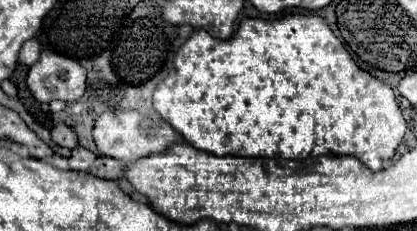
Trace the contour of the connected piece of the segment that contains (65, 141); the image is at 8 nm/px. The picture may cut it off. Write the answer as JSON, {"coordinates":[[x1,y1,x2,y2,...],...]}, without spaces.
{"coordinates":[[58,123,54,129,52,129,52,143,58,145,58,147,66,147,66,149,74,149,76,147,76,135,74,131,64,125,64,123]]}

